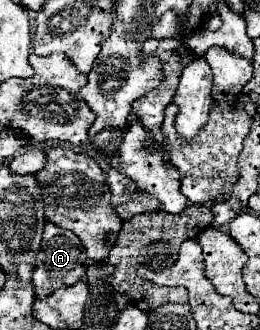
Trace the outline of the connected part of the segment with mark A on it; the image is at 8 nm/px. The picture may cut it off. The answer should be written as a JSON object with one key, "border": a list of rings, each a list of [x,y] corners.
{"border":[[[46,222],[44,226],[44,236],[42,236],[42,246],[38,250],[38,262],[34,268],[34,292],[38,298],[44,298],[46,294],[50,294],[52,290],[64,286],[64,284],[74,284],[78,280],[82,280],[82,276],[86,276],[86,268],[90,266],[90,258],[86,256],[86,250],[82,248],[82,242],[78,240],[78,236],[74,236],[74,232],[64,230],[56,224]]]}

